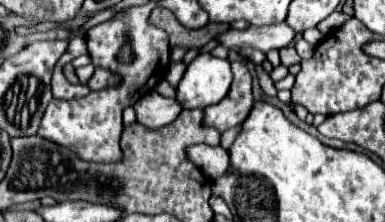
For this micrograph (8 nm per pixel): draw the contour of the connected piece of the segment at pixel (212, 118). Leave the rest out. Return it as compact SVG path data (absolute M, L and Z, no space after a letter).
M233 61L231 69L233 69L233 85L227 97L221 103L209 105L205 109L205 123L219 129L221 133L227 131L229 127L241 125L247 119L251 107L255 105L251 93L251 73L247 65L243 61Z

